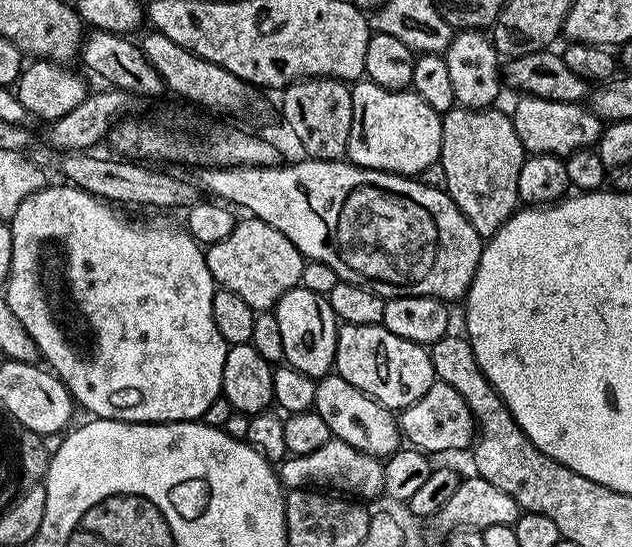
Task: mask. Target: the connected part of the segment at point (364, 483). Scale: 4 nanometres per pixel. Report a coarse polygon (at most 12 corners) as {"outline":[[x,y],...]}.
{"outline":[[336,439],[287,457],[288,490],[314,485],[362,500],[384,491],[383,463]]}

